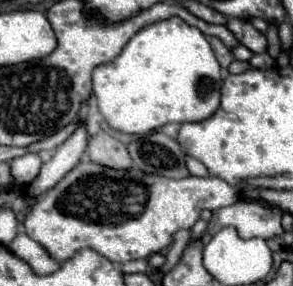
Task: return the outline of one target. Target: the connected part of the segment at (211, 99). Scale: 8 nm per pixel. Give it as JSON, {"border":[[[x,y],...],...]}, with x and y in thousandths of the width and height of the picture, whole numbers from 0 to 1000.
{"border":[[[611,59],[488,94],[372,220],[324,234],[317,325],[379,451],[515,465],[570,430],[693,423],[747,374],[754,234],[700,122]]]}

